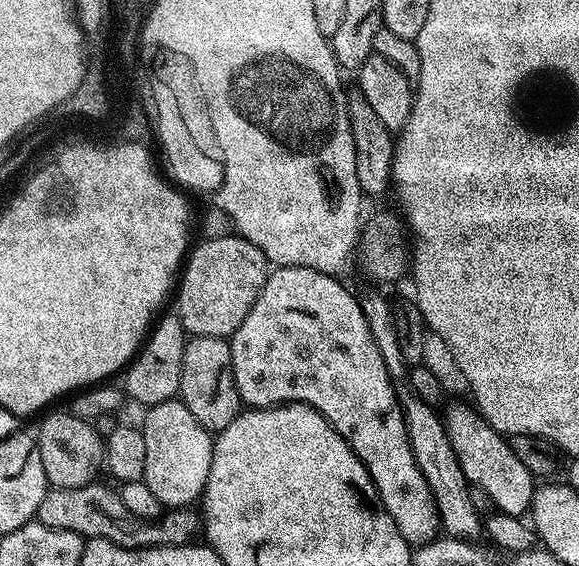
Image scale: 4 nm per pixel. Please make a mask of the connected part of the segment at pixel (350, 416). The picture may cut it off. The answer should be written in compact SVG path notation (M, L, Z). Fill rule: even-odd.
M275 267L268 274L265 285L261 289L253 309L249 309L249 317L245 317L245 321L241 321L241 325L236 329L235 334L230 336L229 342L235 384L239 390L240 400L251 409L256 407L274 407L281 403L304 403L321 412L333 425L333 429L337 429L337 433L341 433L341 437L345 437L345 441L353 449L353 453L357 453L357 457L365 465L365 469L371 475L371 480L375 483L379 501L389 513L389 517L393 517L393 525L397 525L401 537L405 537L405 541L411 544L412 548L418 549L430 543L440 534L441 528L439 526L437 505L433 501L433 493L429 493L429 485L413 457L413 449L409 445L409 437L405 429L405 417L403 416L403 410L399 408L397 387L391 375L385 369L385 361L381 357L381 349L377 349L377 341L373 341L373 333L369 329L369 321L367 320L364 304L362 302L358 303L338 283L339 281L334 275L326 275L320 271L305 269L304 267Z

